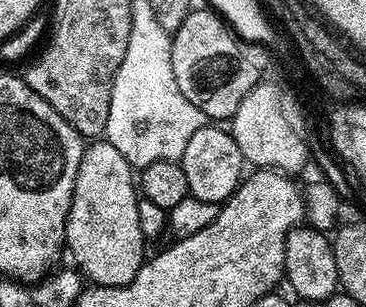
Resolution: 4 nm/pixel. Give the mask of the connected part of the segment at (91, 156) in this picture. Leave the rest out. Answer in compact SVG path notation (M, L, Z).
M94 140L83 149L66 221L65 249L74 257L73 265L80 271L83 279L89 280L95 286L126 286L136 276L144 261L144 239L138 212L140 194L135 186L135 175L133 178L130 174L133 173L128 160L124 160L124 156L120 156L120 152L116 152L116 148L112 148L110 142Z

